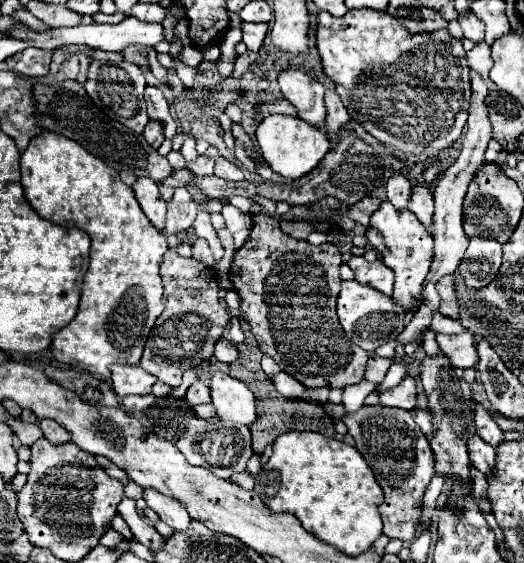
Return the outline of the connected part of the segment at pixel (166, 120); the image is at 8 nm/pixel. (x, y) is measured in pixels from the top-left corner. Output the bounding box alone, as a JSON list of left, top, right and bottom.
[145,88,177,140]

